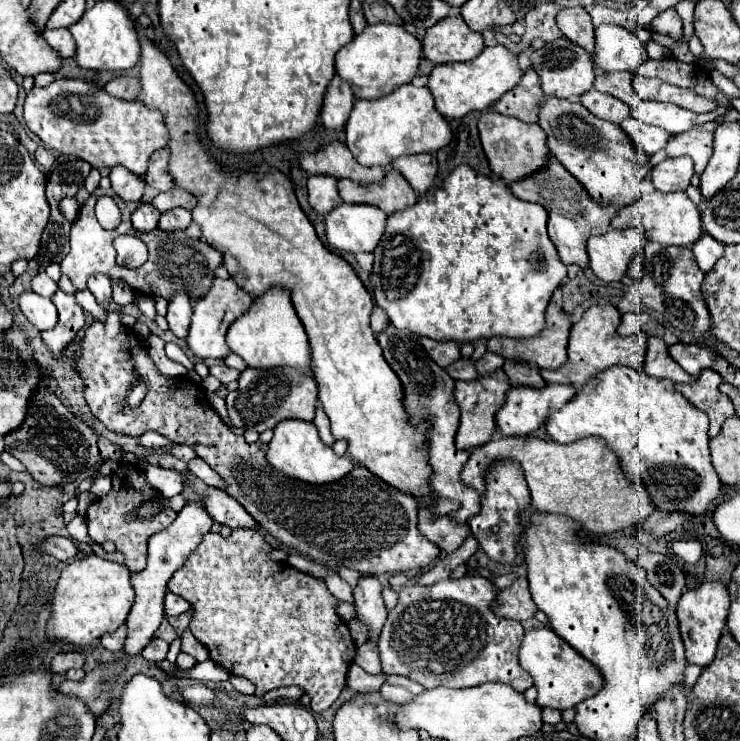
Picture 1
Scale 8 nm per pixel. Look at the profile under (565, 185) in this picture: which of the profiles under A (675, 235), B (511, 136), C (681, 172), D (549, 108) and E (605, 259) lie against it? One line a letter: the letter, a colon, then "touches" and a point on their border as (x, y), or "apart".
A: touches (613, 217)
B: touches (532, 173)
C: apart
D: touches (581, 184)
E: touches (587, 241)

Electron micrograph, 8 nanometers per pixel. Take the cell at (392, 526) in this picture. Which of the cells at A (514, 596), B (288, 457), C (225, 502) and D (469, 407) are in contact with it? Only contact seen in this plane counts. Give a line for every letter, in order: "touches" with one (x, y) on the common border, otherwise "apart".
A: apart
B: touches (298, 478)
C: touches (241, 506)
D: apart

